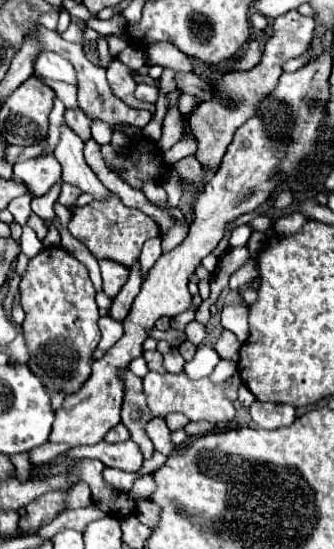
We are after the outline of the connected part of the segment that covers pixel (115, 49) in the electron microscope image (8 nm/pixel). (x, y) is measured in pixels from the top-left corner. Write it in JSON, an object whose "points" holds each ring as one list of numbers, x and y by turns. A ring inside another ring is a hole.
{"points":[[111,35,106,37,109,47,109,52,112,56,118,57,121,51,128,46,128,43,122,39,121,35]]}

